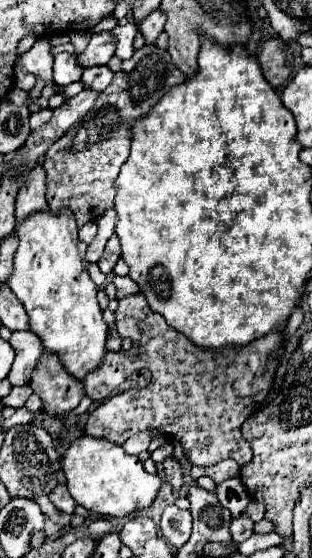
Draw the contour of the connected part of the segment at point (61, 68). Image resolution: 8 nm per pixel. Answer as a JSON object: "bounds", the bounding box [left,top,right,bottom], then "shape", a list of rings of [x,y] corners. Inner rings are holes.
{"bounds":[54,53,82,85],"shape":[[[58,53],[54,57],[54,83],[58,85],[70,85],[74,81],[80,81],[82,69],[76,63],[76,57],[70,53]]]}

